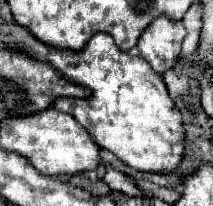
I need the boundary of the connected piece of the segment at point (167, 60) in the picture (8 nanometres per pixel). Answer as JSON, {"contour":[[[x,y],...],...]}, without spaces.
{"contour":[[[156,17],[140,35],[136,47],[156,73],[164,73],[178,59],[184,37],[186,29],[182,21],[172,21],[170,17]]]}

